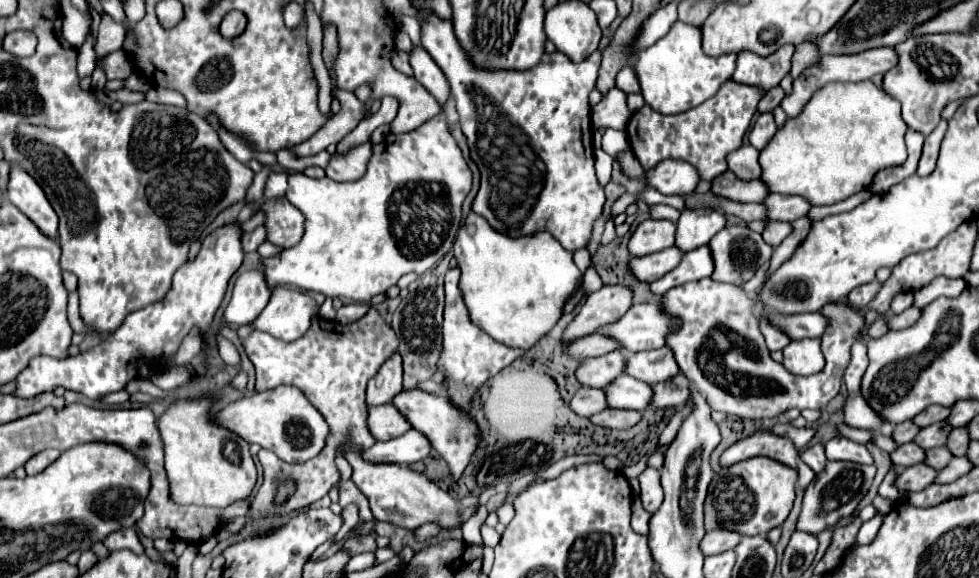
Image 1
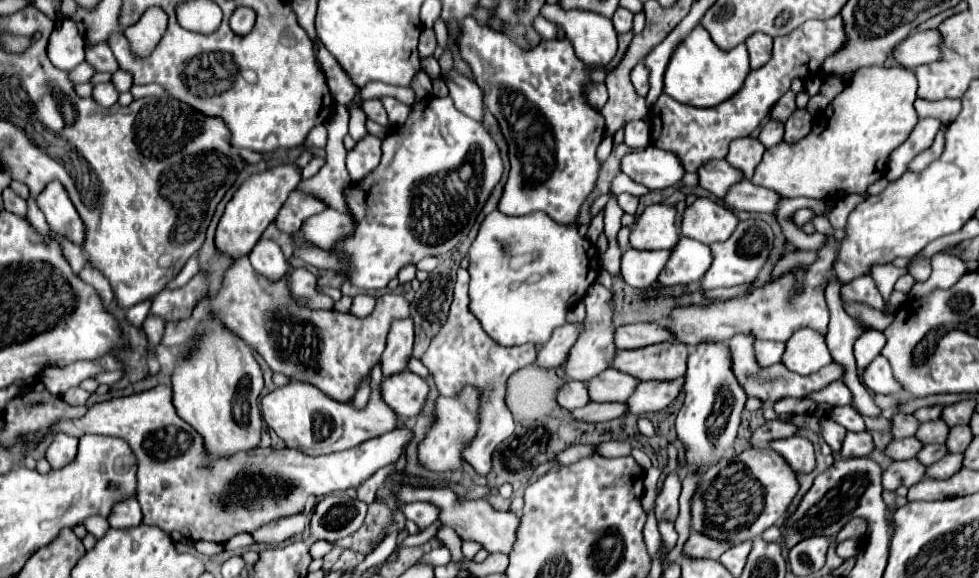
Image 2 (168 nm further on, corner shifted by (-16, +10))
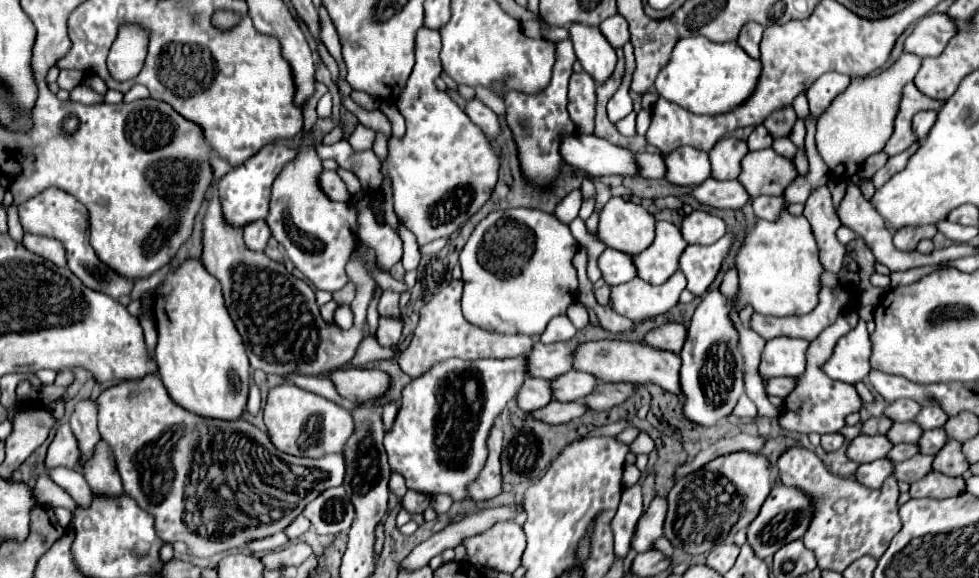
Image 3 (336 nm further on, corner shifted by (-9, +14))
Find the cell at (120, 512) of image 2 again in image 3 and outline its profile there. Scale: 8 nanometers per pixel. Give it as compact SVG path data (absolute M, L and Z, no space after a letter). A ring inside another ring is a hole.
M103 440L97 442L93 456L89 456L85 460L81 470L83 470L83 476L93 492L107 494L107 496L123 494L123 484L121 484L121 476L117 472L113 452Z

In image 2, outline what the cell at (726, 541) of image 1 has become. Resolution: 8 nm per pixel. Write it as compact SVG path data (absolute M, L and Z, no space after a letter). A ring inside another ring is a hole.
M692 532L690 538L684 544L684 554L692 556L692 558L696 556L696 558L714 558L714 560L718 560L726 552L728 546L732 546L732 544L724 542L724 540L722 542L712 540L710 536L704 536L700 532Z

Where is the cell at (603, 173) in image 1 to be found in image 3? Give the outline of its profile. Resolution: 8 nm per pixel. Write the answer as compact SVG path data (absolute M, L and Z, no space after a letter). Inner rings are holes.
M623 82L621 88L615 92L615 96L609 100L607 112L609 112L609 118L613 122L617 122L619 118L623 118L629 112L633 112L633 102L631 102L631 96L629 96L629 82L627 84Z

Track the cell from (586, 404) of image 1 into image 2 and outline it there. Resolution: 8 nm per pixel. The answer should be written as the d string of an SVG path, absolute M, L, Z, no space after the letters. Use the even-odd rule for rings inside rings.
M570 380L566 382L560 392L558 392L558 404L562 408L574 410L574 408L582 408L584 404L590 404L592 400L588 400L588 390L584 390L584 382L578 380Z

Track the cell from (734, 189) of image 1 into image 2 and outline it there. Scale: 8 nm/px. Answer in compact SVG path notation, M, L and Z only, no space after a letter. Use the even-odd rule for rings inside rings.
M710 160L700 170L700 186L710 190L714 196L724 198L724 192L732 188L732 184L738 184L744 180L744 174L738 168L732 168L726 160Z

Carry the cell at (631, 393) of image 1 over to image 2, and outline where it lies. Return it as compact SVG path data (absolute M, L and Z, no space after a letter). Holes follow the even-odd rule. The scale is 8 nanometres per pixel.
M608 368L600 376L592 378L588 382L588 388L594 402L624 402L628 396L632 396L636 384L638 380L634 376L628 376L616 368Z

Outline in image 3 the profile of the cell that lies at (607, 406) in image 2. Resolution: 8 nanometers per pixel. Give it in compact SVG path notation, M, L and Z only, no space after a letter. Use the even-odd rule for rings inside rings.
M551 400L545 408L533 410L531 416L541 420L541 422L547 422L547 424L565 424L565 422L571 422L573 418L583 416L585 410L587 408L581 402L557 402L557 400Z

